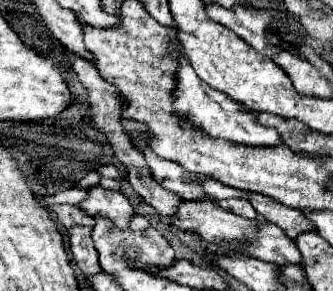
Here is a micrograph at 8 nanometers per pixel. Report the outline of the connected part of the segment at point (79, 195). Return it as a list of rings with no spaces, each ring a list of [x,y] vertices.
[[[70,188],[68,190],[64,190],[62,192],[59,192],[57,195],[52,196],[45,196],[45,197],[39,197],[36,196],[36,199],[43,203],[43,205],[53,206],[55,204],[70,204],[70,205],[78,205],[84,198],[88,196],[88,191],[83,188]]]

